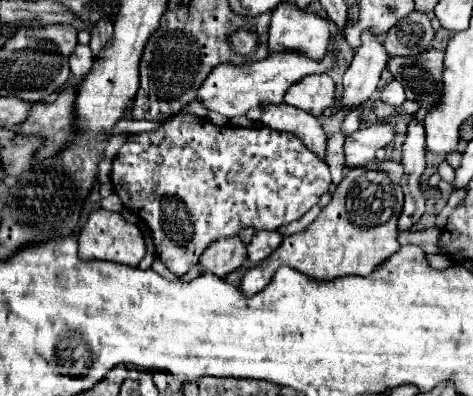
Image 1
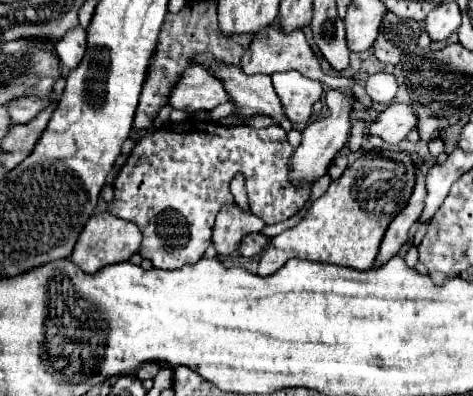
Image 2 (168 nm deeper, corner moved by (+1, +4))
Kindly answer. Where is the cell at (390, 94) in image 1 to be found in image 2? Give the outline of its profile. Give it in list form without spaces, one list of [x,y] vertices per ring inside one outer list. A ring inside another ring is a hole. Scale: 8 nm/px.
[[[377,72],[367,78],[365,90],[373,102],[391,102],[397,94],[397,82],[395,82],[393,74]]]

